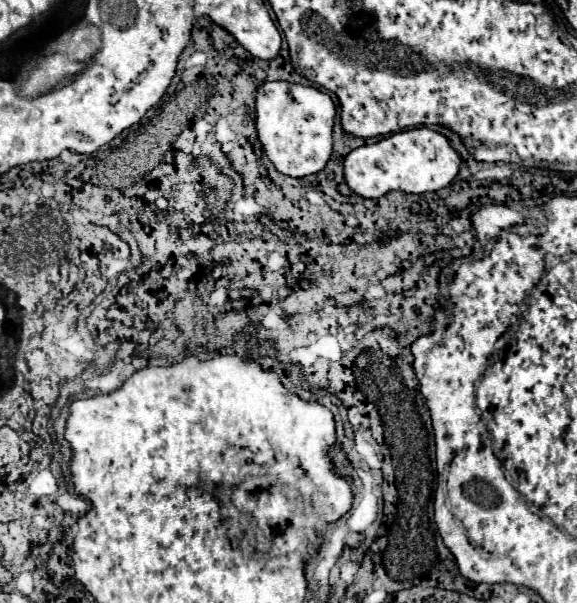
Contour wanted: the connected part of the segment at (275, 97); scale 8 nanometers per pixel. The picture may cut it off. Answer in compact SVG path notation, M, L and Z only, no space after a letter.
M288 81L266 82L256 95L258 139L274 167L290 177L304 177L324 169L332 147L336 105L328 93Z

